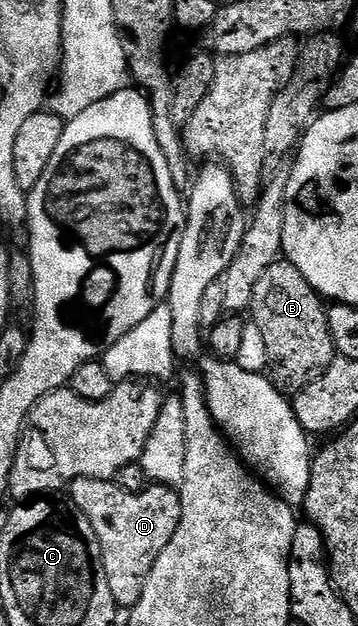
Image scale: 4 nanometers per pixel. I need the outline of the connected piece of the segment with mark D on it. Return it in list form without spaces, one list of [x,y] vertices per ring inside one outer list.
[[[93,478],[74,480],[70,493],[72,493],[71,502],[84,513],[86,520],[90,520],[90,528],[94,528],[94,536],[98,536],[98,544],[102,552],[102,568],[106,568],[106,584],[110,584],[110,596],[114,596],[117,607],[136,606],[142,596],[146,576],[150,576],[150,568],[154,568],[154,560],[162,556],[162,548],[170,544],[170,536],[174,536],[178,528],[178,520],[182,516],[179,493],[173,487],[152,484],[135,494],[123,491],[113,481],[103,482]]]

